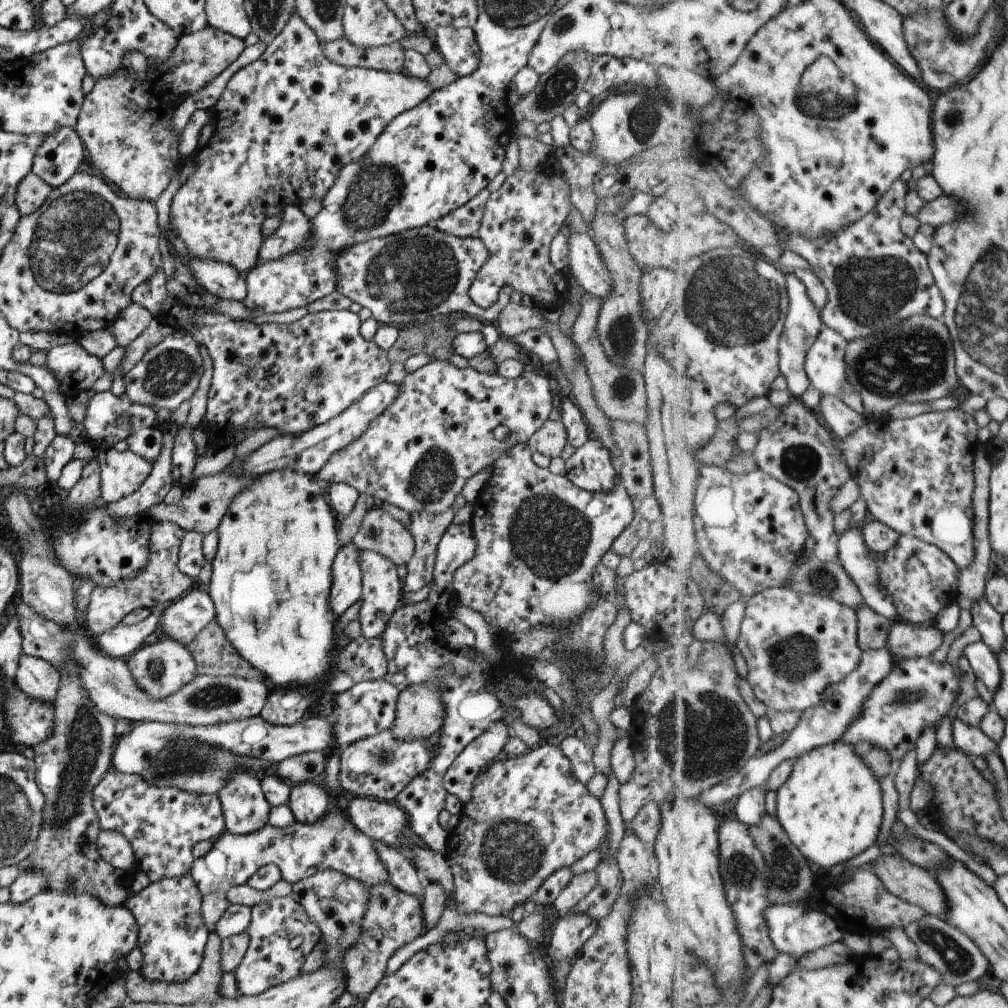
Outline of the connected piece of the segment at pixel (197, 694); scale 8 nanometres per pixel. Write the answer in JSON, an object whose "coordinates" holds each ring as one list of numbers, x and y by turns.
{"coordinates":[[21,601,17,603,15,616,19,622,22,654,49,662,58,674,63,671,67,662,75,660,75,665,79,668,79,684,87,692,92,705,99,713,107,714,115,718,115,721,120,718,129,721,129,724,156,721,177,725,213,726,258,716,267,700,267,688,260,679,246,680,237,676,210,675,197,675,175,694,169,694,161,700,151,700,135,686,135,680,131,678,125,660,101,654,93,646,92,638,85,634,84,628,80,627,75,634,71,634,71,630,35,614,27,604]]}

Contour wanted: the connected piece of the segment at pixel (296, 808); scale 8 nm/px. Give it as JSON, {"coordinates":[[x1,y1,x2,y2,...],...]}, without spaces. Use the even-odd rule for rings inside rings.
{"coordinates":[[312,782,292,785,286,806,295,821,313,824,327,809,327,794,321,786]]}

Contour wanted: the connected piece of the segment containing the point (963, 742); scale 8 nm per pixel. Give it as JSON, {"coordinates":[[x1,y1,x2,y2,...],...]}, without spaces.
{"coordinates":[[956,719,954,726,955,743,960,751,973,756,989,756,996,754,999,756,999,745,980,726,969,726,963,720]]}

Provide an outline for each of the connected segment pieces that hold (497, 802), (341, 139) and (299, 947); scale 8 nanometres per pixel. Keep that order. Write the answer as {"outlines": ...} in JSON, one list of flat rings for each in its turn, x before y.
{"outlines":[[[541,742,536,748,529,750,526,754,509,757,506,760,493,761,482,772,477,774,473,786,471,786,471,798,462,804,459,815,459,823,455,829,450,831,450,837,445,842,445,855,447,864,451,870,453,880,453,902,455,908,463,914,485,914,485,916,497,917,508,914,515,906,522,906,531,898,531,894,539,888,539,884,546,880,553,872,561,868,570,868,575,860,585,856,587,852,599,850,599,844,603,842,607,834,607,822,604,818,599,799,587,793,585,786,580,784,571,773,569,760,563,756,559,746]],[[294,12,286,22,285,26,275,35,273,42,267,43,264,52,255,60,246,66,239,68,225,84,221,96,216,100,215,104,207,108,207,124,199,130,199,138,197,138,197,148,189,156,187,162,195,166,195,171,186,177,184,184,179,186,176,193,171,198,169,210,169,225,166,229,180,248,185,248,189,258,197,258,197,260,215,260,221,264,229,264,237,272,245,274,253,265,258,262,257,250,263,240,259,227,264,218,267,218,267,210,271,210,271,206,284,207,287,205,297,205,300,202,307,202,307,198,319,198,321,201,323,194,327,192,327,188,331,188,335,174,339,172,341,166,355,160,359,160,375,142,375,138,381,134,381,130,395,118,398,114,405,110,417,106,419,102,423,102,429,94,433,92,433,88,419,78,411,78,405,72,390,73,385,71,377,71,366,69,363,67,347,68,339,66,333,62,329,62,323,55,320,44,313,34,313,30,299,18]],[[290,895,255,904,250,909,250,922,244,932,249,936,248,948,232,974,240,995,247,997,298,976,303,960,321,936,319,928]]]}

